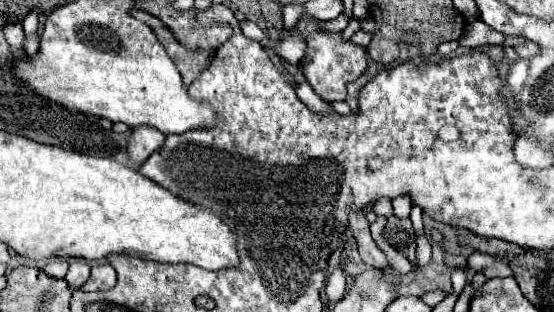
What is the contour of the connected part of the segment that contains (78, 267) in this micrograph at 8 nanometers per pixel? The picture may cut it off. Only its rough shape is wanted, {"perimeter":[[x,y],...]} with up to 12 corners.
{"perimeter":[[71,263],[65,281],[73,291],[89,279],[89,265]]}

